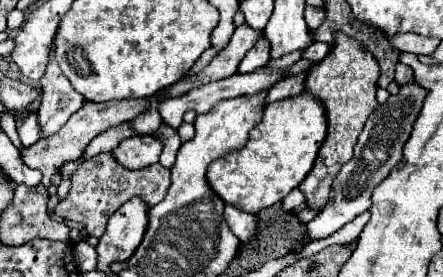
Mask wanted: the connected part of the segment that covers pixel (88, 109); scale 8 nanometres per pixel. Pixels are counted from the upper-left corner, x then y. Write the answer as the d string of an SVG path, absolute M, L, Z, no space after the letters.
M141 97L141 99L121 99L121 101L107 101L107 103L93 103L93 101L85 101L83 107L71 115L71 119L63 125L63 129L59 129L59 133L55 133L55 137L47 137L47 139L39 139L35 145L27 147L21 151L21 161L27 167L33 169L41 169L43 173L43 184L45 187L51 187L51 177L53 173L67 161L75 161L83 155L85 147L89 145L89 141L93 137L97 137L99 133L117 127L121 123L127 123L131 119L135 119L137 115L145 113L149 109L149 97Z

